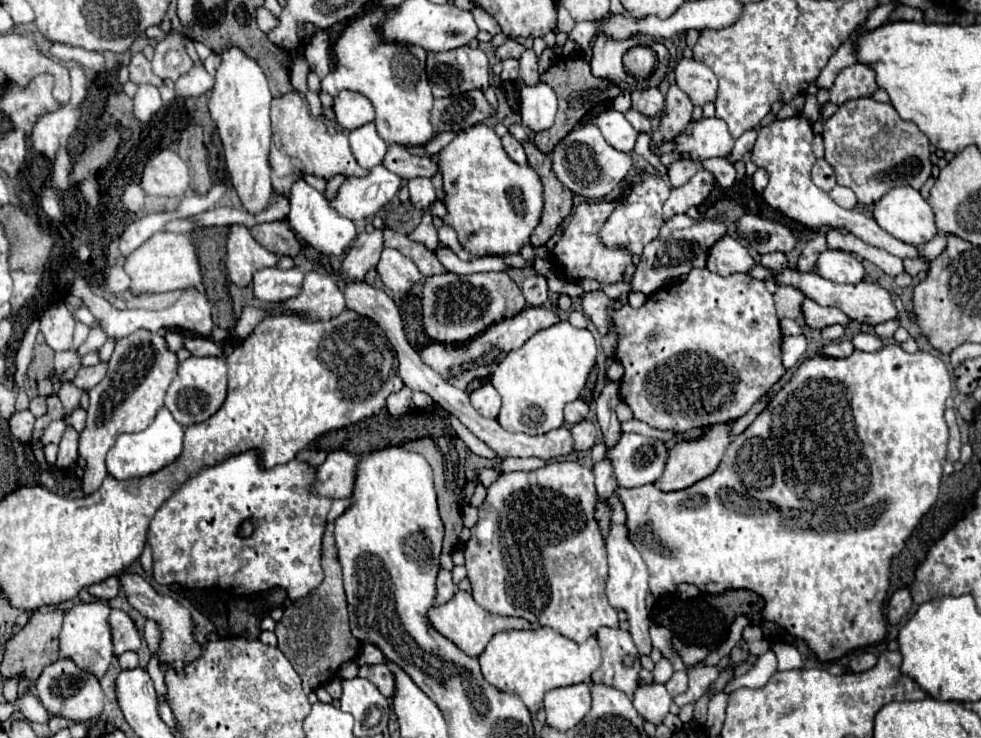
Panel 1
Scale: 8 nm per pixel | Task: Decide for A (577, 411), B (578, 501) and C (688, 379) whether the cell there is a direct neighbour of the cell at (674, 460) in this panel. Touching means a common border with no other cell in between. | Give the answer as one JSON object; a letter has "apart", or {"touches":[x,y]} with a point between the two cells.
{"A":"apart","B":"apart","C":{"touches":[717,424]}}

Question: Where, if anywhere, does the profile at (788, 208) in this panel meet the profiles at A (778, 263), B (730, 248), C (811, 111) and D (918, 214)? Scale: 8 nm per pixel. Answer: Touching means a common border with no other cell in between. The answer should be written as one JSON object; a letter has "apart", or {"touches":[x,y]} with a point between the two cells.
{"A":"apart","B":"apart","C":{"touches":[805,118]},"D":{"touches":[891,234]}}

